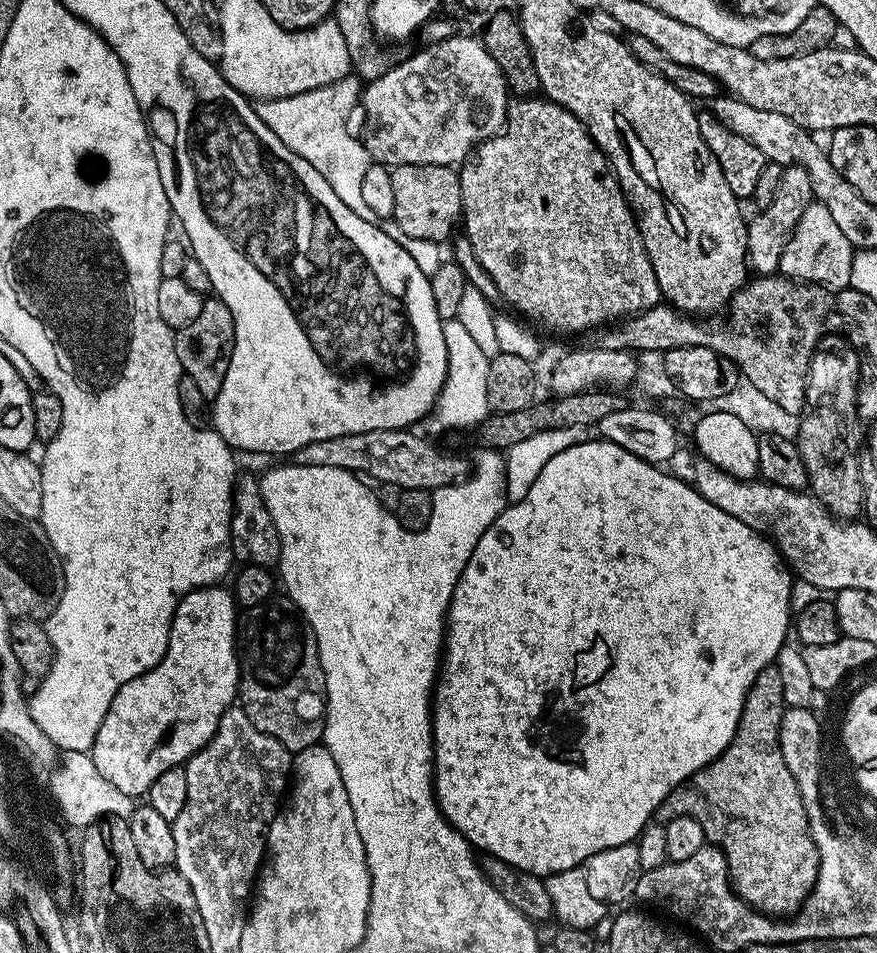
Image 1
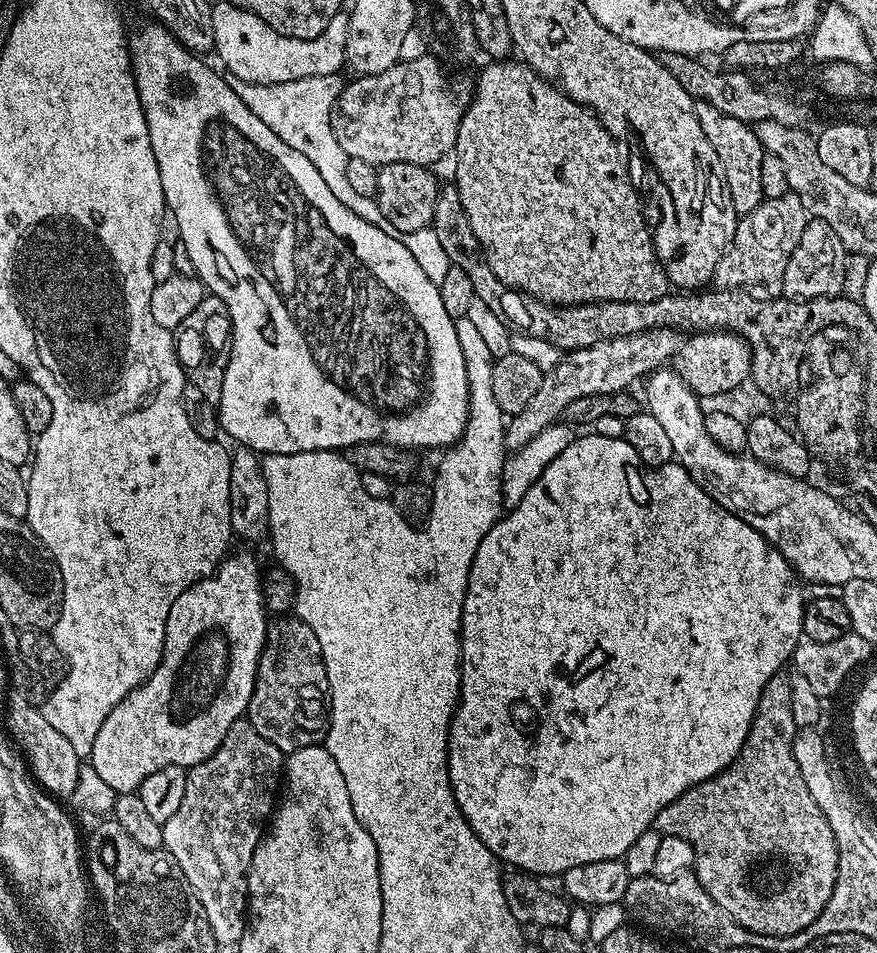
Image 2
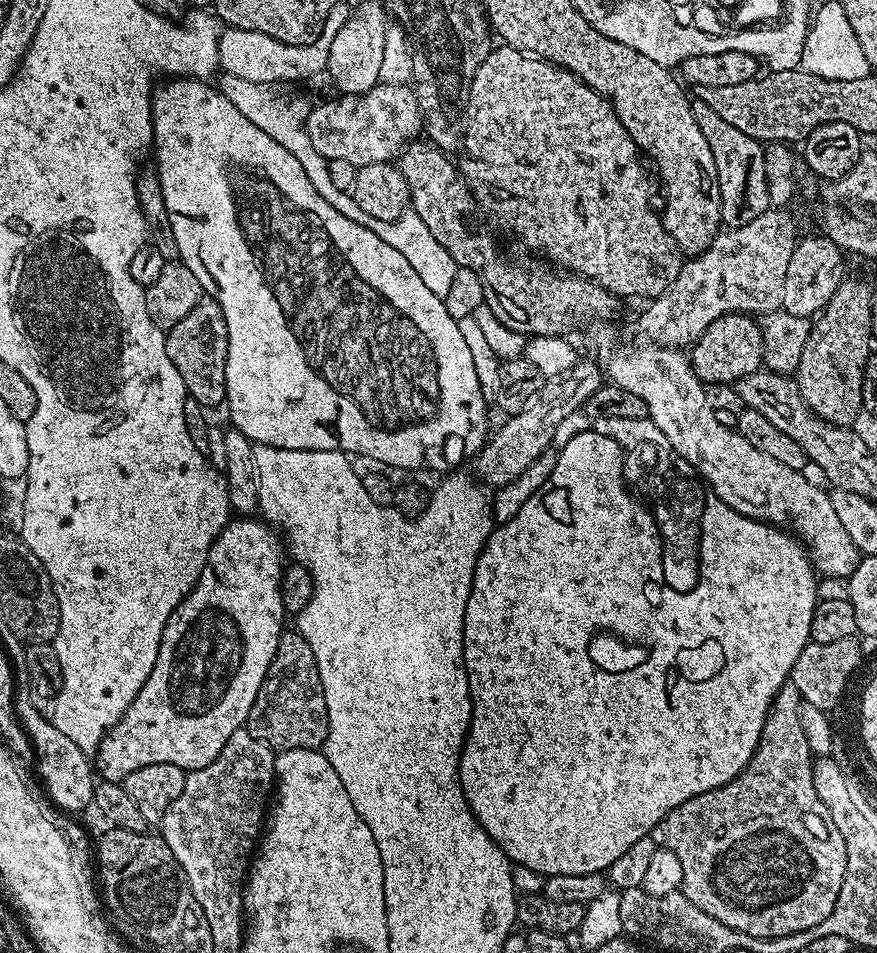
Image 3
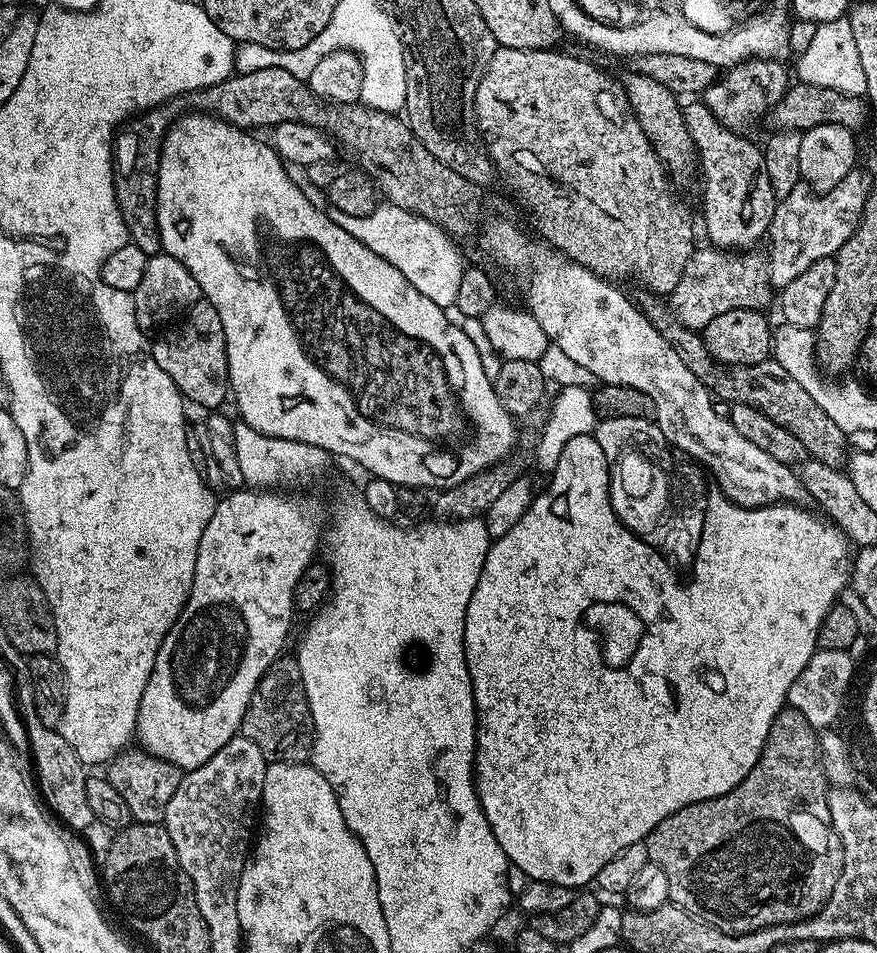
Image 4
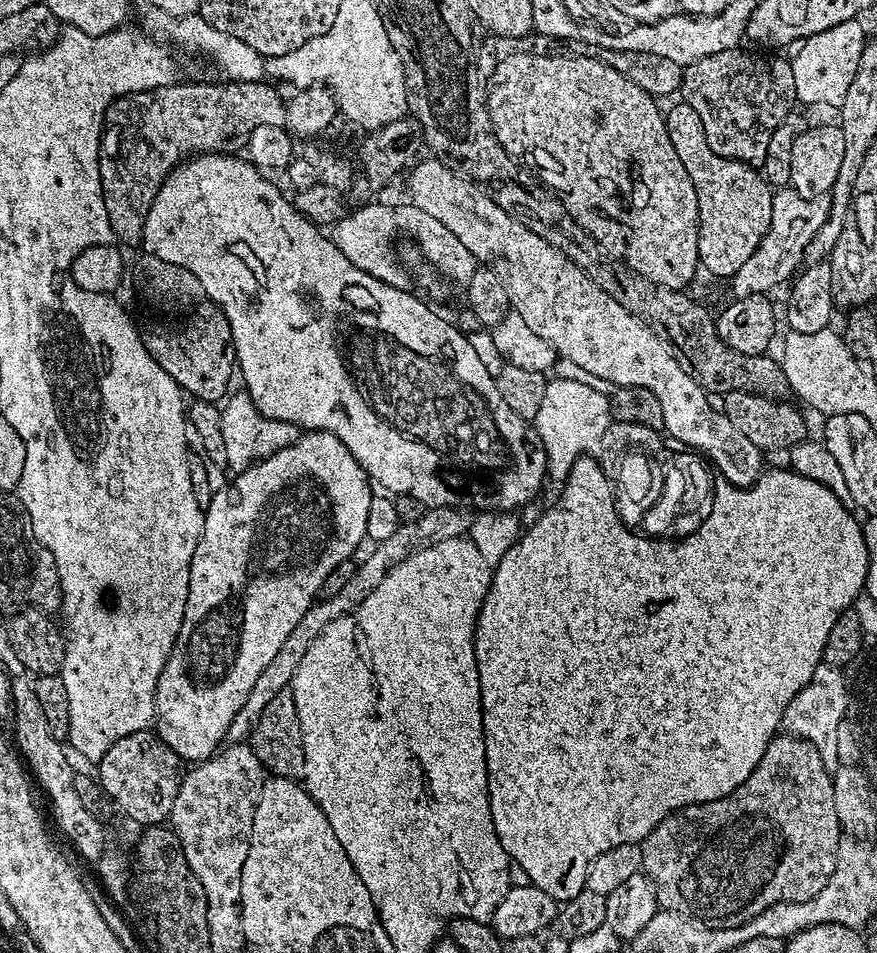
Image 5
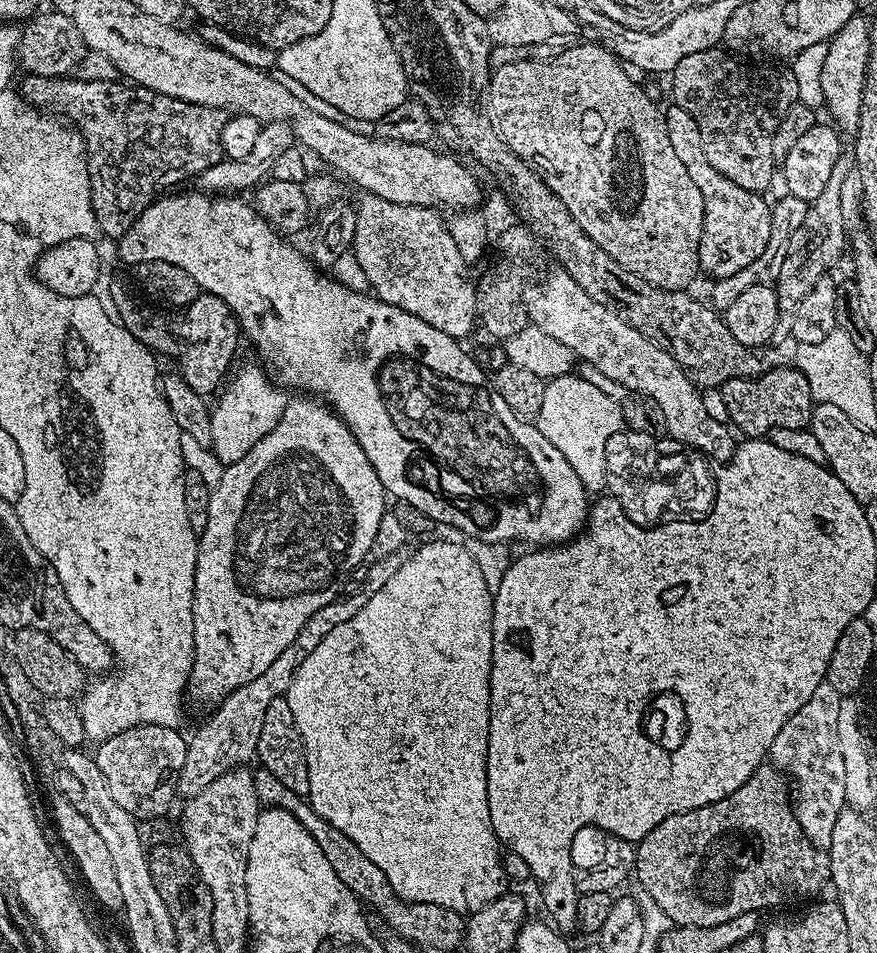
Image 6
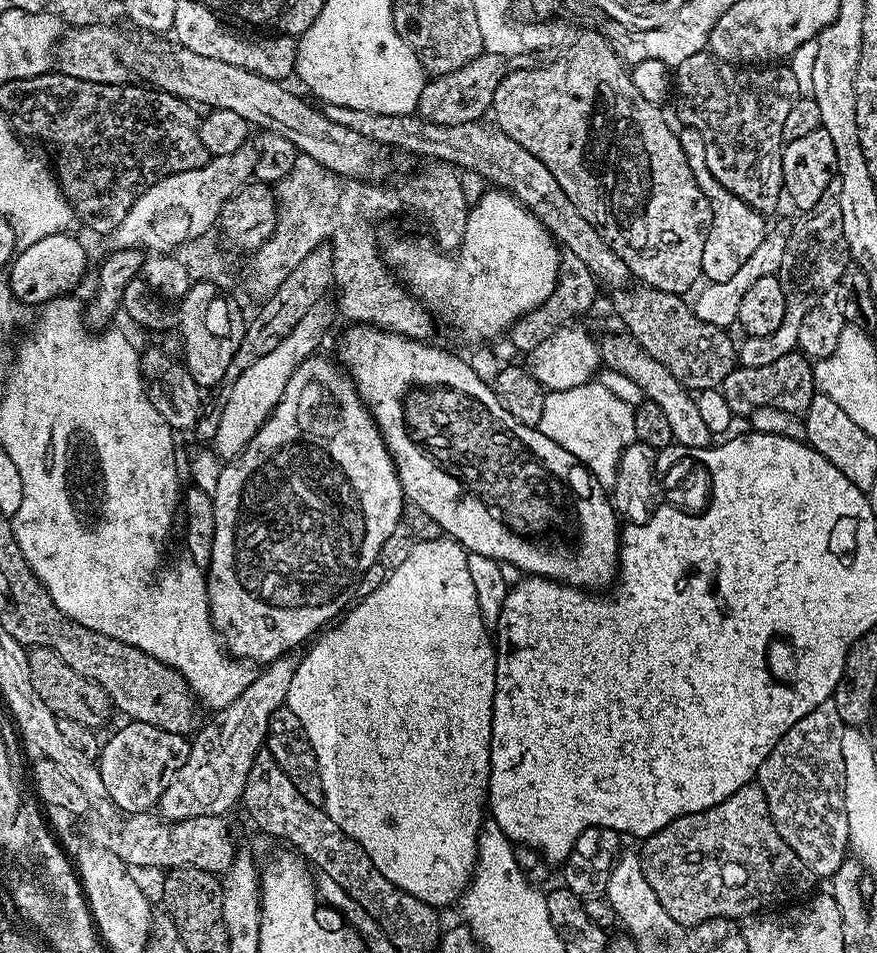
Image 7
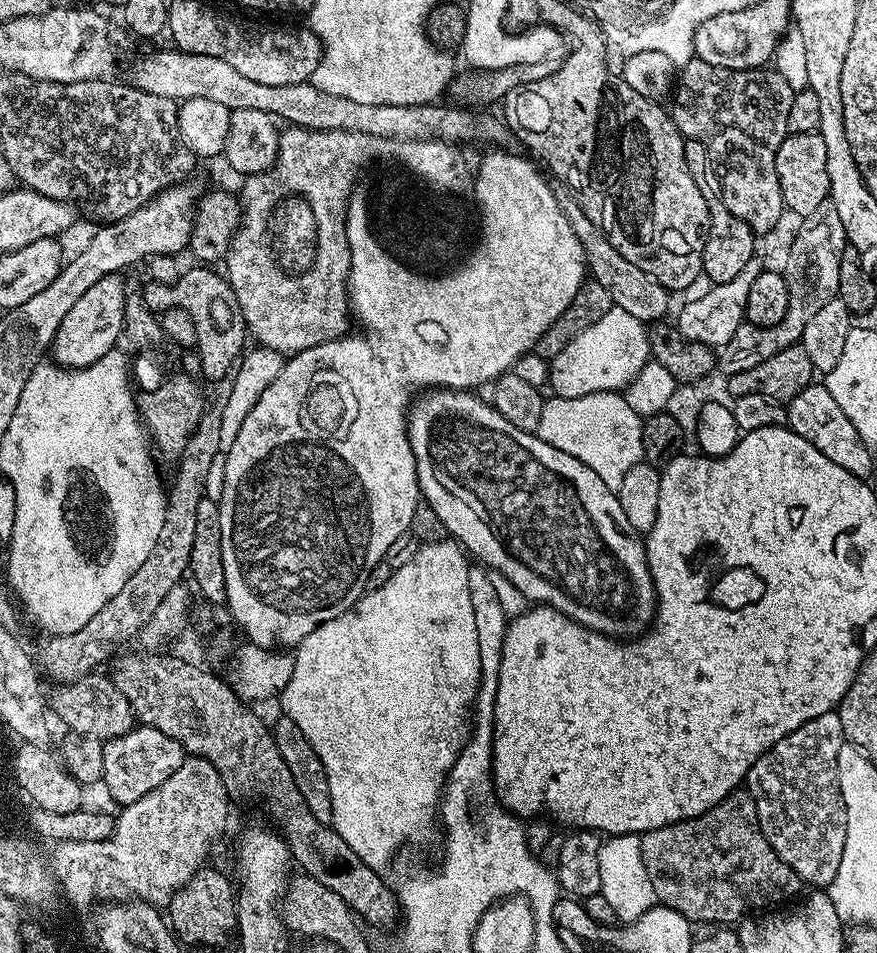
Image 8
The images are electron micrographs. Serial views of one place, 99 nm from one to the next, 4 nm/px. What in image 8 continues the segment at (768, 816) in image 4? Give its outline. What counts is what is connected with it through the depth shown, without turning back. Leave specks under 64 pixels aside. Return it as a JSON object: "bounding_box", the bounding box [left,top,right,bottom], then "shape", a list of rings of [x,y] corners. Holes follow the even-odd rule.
{"bounding_box":[640,790,802,926],"shape":[[[744,790],[731,792],[725,800],[694,818],[643,833],[640,842],[642,862],[657,901],[663,907],[678,910],[678,914],[690,922],[701,920],[704,924],[712,924],[708,926],[732,926],[757,910],[768,910],[791,901],[791,896],[802,888],[798,874],[790,870],[766,842],[756,820],[752,797]]]}

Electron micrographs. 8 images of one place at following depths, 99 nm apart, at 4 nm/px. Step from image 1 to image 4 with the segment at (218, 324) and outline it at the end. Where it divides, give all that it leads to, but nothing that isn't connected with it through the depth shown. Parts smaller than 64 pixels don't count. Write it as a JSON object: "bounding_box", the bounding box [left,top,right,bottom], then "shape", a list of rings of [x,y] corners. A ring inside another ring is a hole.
{"bounding_box":[152,299,230,410],"shape":[[[200,299],[193,308],[160,341],[152,344],[152,356],[170,374],[176,388],[185,401],[201,404],[208,410],[216,410],[230,396],[228,382],[228,351],[226,334],[222,330],[222,318],[209,300]]]}

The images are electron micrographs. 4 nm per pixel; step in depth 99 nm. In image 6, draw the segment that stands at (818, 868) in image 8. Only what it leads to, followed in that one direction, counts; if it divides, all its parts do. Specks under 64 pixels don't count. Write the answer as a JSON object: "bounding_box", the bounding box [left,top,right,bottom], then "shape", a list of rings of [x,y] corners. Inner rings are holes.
{"bounding_box":[768,684,846,850],"shape":[[[820,684],[786,726],[778,730],[778,738],[774,738],[768,751],[771,763],[794,785],[794,811],[804,837],[821,850],[830,846],[834,822],[838,822],[838,814],[846,807],[846,765],[842,762],[842,746],[838,746],[841,699],[834,686]]]}

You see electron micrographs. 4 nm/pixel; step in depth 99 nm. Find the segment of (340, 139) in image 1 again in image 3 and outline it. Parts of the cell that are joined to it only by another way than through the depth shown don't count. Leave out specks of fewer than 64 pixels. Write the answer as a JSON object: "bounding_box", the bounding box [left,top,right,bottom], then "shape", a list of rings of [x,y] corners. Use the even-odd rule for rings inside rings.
{"bounding_box":[216,71,369,224],"shape":[[[223,71],[217,75],[217,78],[216,87],[223,97],[228,102],[233,103],[246,118],[250,119],[250,122],[253,122],[254,126],[258,126],[260,130],[265,131],[266,134],[270,135],[270,138],[273,138],[280,146],[285,147],[290,154],[294,155],[294,158],[297,158],[306,172],[307,178],[313,183],[315,190],[322,195],[322,198],[326,199],[330,206],[334,207],[334,210],[338,210],[346,218],[360,224],[369,221],[368,215],[354,202],[351,193],[338,190],[337,186],[333,184],[328,160],[314,150],[307,132],[308,115],[312,109],[311,103],[308,104],[307,100],[300,96],[288,99],[284,94],[274,94],[272,92],[275,91],[271,84],[254,83],[229,72]]]}

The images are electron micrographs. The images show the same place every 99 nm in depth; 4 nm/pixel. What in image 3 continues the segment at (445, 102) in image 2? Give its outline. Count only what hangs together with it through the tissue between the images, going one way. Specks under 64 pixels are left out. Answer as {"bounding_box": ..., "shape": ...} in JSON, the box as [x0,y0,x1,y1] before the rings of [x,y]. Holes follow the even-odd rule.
{"bounding_box":[307,82,424,168],"shape":[[[381,82],[360,96],[341,95],[336,98],[340,100],[332,100],[329,104],[316,104],[307,121],[307,132],[314,150],[328,161],[350,162],[357,168],[395,161],[405,151],[406,145],[419,137],[416,135],[421,135],[424,127],[415,91],[405,84]]]}

